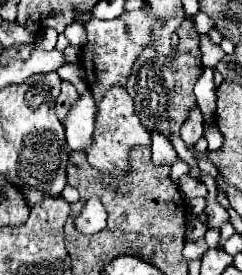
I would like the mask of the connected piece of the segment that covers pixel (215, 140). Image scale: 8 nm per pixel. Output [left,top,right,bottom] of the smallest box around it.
[203,123,223,151]

